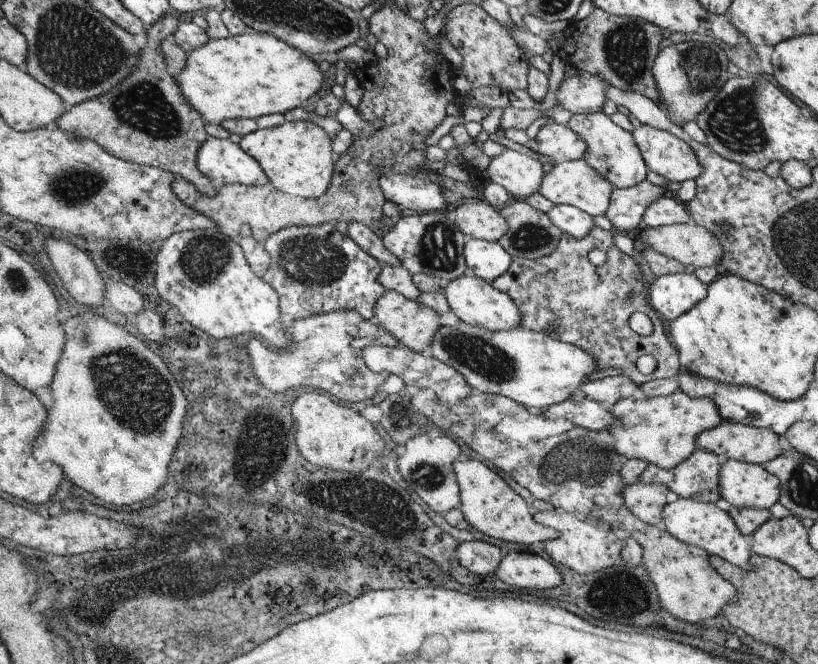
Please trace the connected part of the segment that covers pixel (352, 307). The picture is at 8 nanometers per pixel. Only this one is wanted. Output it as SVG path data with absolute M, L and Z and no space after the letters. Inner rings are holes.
M335 224L290 226L272 234L263 246L270 256L270 265L262 279L279 295L279 307L283 313L290 314L296 319L304 319L321 313L352 311L358 312L366 320L373 320L376 302L383 297L384 292L387 292L378 282L382 265L364 251L354 239L338 232Z

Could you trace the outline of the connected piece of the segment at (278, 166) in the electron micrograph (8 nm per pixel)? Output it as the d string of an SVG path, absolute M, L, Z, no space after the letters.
M286 121L276 128L258 129L246 134L240 140L239 146L258 160L272 188L295 197L318 199L327 193L334 177L332 144L333 140L317 123Z

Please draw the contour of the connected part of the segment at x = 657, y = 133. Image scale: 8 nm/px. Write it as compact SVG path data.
M647 125L634 128L631 134L648 169L664 177L668 182L682 183L686 180L695 180L702 174L702 166L698 164L698 159L688 142L682 142L674 134L670 134L670 132L657 126L650 127Z

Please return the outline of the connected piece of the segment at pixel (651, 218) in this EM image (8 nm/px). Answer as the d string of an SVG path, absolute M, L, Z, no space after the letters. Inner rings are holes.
M672 194L660 196L656 202L648 204L642 216L642 222L646 228L682 224L689 221L691 218L689 212L686 211L685 204L677 202Z

